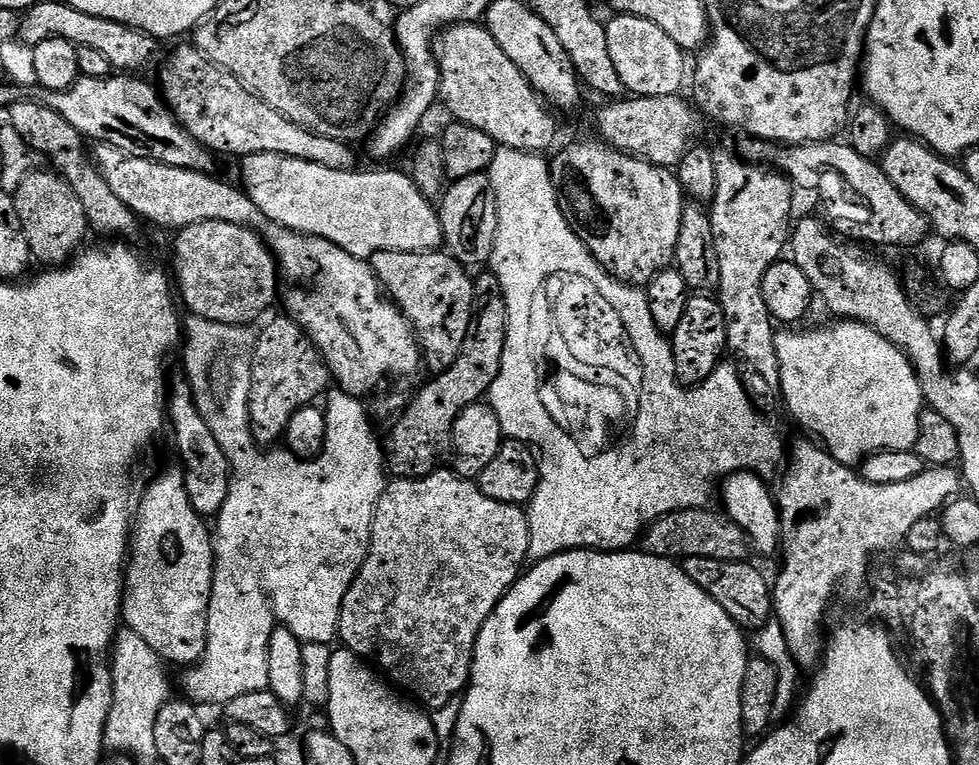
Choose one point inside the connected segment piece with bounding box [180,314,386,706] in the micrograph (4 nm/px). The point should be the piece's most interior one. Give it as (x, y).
(290, 538)

